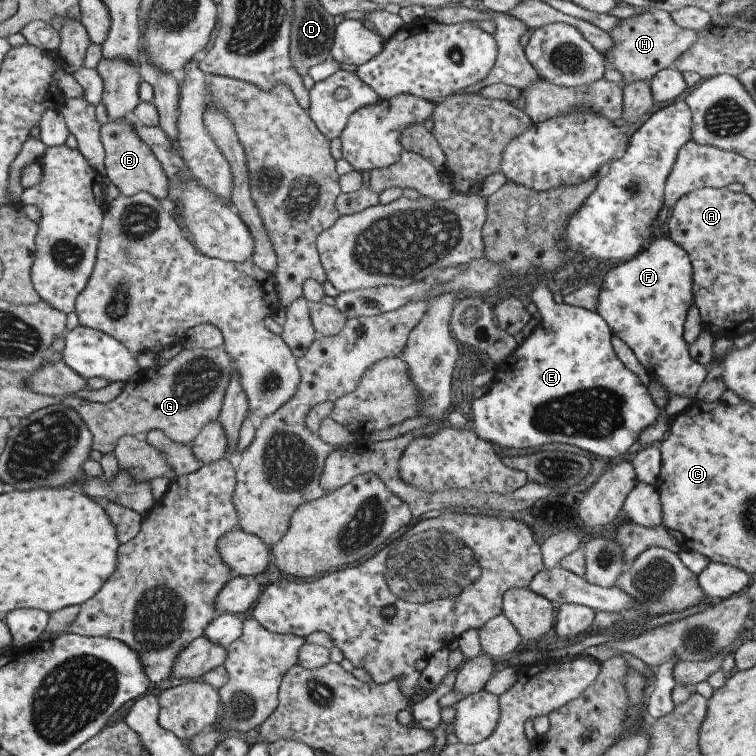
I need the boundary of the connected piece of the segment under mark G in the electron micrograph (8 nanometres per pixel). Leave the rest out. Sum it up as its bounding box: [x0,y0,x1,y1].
[61,347,232,455]

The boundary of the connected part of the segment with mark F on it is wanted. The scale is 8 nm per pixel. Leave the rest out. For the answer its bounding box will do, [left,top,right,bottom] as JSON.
[594,235,707,400]

